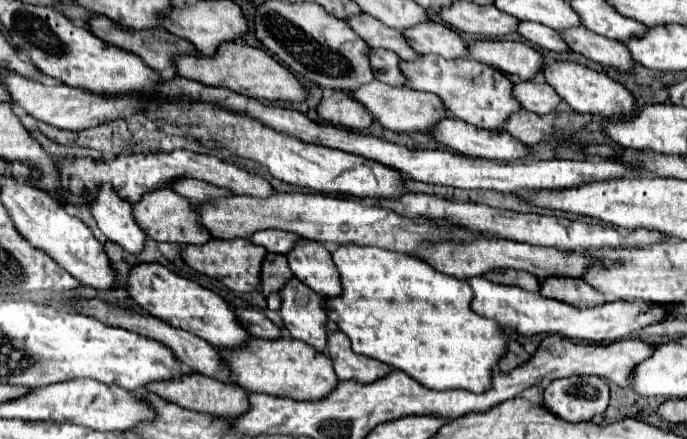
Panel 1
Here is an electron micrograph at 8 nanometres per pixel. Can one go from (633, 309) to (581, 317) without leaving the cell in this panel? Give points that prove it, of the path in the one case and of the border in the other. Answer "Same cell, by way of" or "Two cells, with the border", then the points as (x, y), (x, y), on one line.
Same cell, by way of (611, 324)

